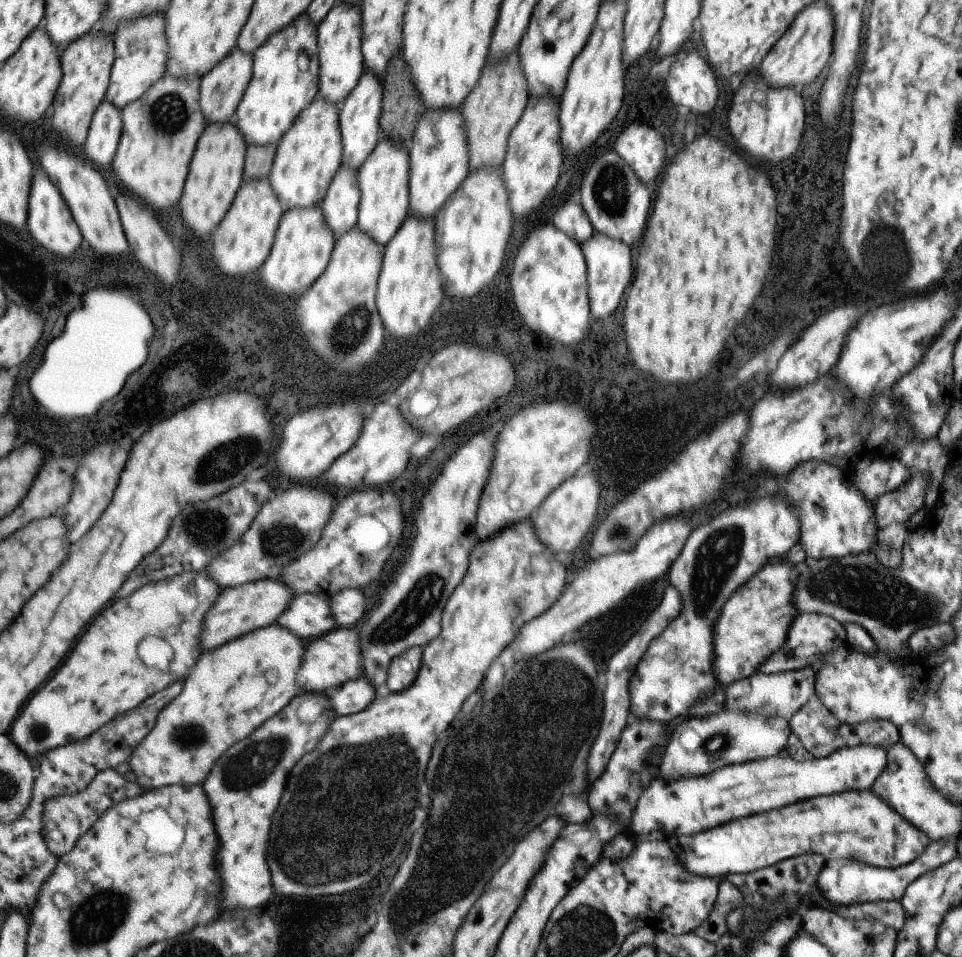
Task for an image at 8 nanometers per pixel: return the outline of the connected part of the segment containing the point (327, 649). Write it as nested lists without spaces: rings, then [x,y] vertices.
[[[333,630],[307,643],[306,655],[298,681],[303,690],[328,693],[346,682],[364,676],[364,656],[359,630]]]

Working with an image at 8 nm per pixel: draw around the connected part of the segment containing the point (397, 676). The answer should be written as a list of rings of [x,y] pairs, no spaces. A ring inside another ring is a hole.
[[[424,647],[410,648],[391,665],[391,674],[385,684],[384,691],[398,693],[411,688],[419,676],[424,659]]]

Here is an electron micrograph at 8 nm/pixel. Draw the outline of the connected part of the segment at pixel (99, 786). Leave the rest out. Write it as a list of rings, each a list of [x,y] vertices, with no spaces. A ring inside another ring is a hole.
[[[115,769],[99,772],[87,790],[74,795],[49,799],[44,810],[44,835],[50,851],[59,855],[70,853],[85,834],[94,829],[95,823],[111,808],[123,801],[147,792],[138,782],[129,782]]]

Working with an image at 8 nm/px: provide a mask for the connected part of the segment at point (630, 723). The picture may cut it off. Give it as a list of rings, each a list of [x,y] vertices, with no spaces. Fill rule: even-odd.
[[[644,718],[627,720],[602,774],[587,788],[586,803],[593,814],[602,815],[612,823],[624,825],[629,830],[631,813],[639,795],[657,775],[652,776],[646,769],[644,761],[656,750],[656,747],[660,749],[661,754],[664,751],[672,731],[670,729],[668,732],[666,726],[665,723],[648,721]]]

